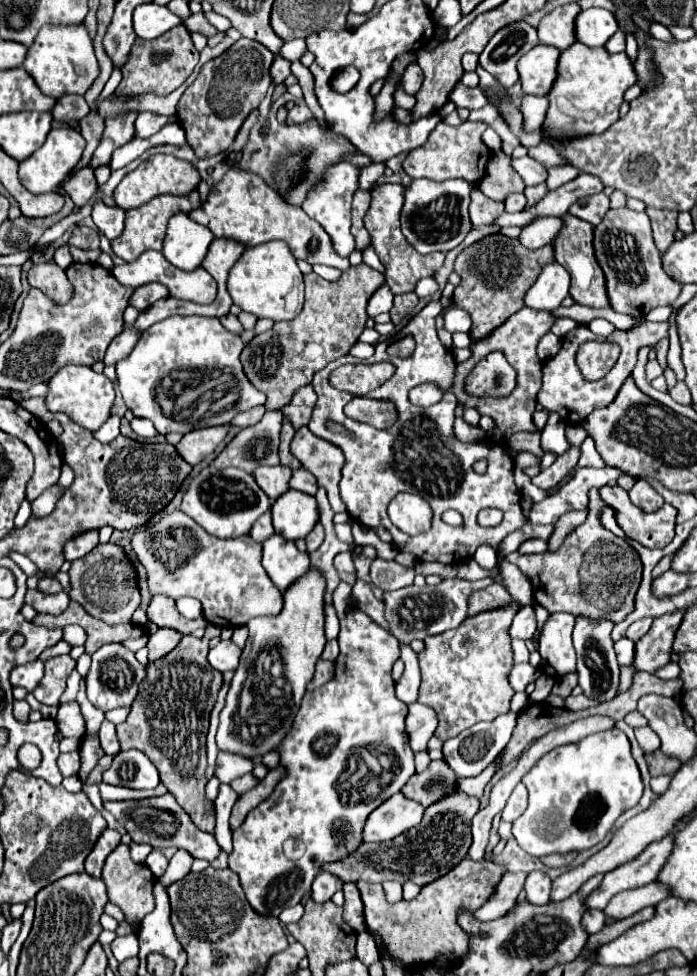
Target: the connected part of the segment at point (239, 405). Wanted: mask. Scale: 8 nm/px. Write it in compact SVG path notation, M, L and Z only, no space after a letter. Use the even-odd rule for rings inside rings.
M169 317L151 325L129 357L117 363L119 391L135 417L151 419L161 435L169 431L189 433L193 427L213 427L229 423L237 413L265 403L265 393L257 391L245 377L239 361L243 341L229 333L213 317ZM167 373L167 379L163 377ZM169 383L183 383L183 393L173 399L175 409L169 413ZM207 413L207 419L203 419ZM171 417L171 419L167 419Z

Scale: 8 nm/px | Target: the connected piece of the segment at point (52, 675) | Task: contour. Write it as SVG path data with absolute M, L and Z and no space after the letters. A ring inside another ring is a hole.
M61 655L45 661L45 677L39 683L39 687L33 691L37 701L57 707L65 691L65 681L73 669L75 669L75 661L69 655Z

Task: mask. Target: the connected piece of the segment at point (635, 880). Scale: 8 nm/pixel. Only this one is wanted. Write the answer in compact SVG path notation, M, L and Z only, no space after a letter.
M671 833L669 837L665 837L665 841L655 841L653 845L649 845L649 849L645 849L645 853L641 853L641 857L637 857L637 861L629 861L629 865L619 865L617 869L609 871L603 879L603 883L597 887L597 891L593 891L587 899L585 899L585 907L587 909L605 909L609 899L613 895L617 895L619 891L625 889L635 889L641 885L647 885L651 881L657 879L657 869L661 869L661 865L665 863L665 857L669 857L669 849L673 849L673 837L675 833Z

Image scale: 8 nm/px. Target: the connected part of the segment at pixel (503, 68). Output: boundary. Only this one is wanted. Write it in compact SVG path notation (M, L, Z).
M525 21L511 23L491 37L481 53L479 65L489 71L505 89L509 89L519 79L519 59L537 43L537 29Z

